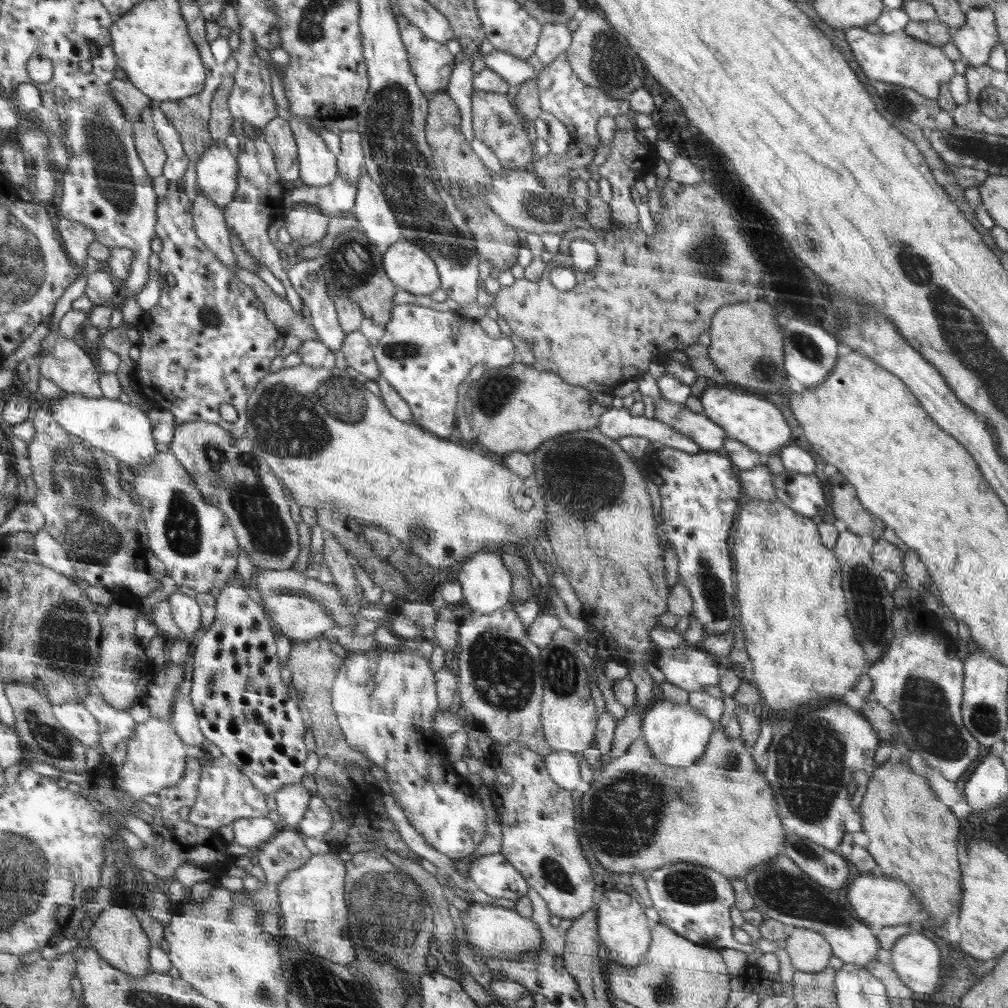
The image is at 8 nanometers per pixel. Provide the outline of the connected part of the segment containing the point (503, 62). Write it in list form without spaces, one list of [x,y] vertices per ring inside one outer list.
[[[496,49],[484,56],[485,67],[500,74],[500,77],[503,77],[503,80],[512,86],[518,86],[526,80],[538,80],[538,74],[545,67],[536,60],[530,62]]]

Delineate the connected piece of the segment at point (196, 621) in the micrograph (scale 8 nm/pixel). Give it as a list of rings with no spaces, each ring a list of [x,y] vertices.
[[[183,590],[170,597],[173,617],[183,632],[183,636],[197,636],[198,630],[203,627],[203,610],[195,593]]]

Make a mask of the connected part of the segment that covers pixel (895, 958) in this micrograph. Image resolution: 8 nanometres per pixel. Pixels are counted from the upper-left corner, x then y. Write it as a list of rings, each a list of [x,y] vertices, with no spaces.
[[[924,934],[901,936],[891,948],[889,960],[898,978],[913,992],[932,994],[940,978],[940,952]]]

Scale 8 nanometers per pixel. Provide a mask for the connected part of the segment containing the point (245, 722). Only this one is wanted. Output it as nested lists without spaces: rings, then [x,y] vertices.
[[[236,574],[230,584],[221,590],[217,601],[216,623],[200,637],[195,652],[193,691],[190,696],[207,740],[216,744],[224,755],[240,766],[257,789],[275,794],[284,785],[300,784],[306,776],[304,762],[308,748],[304,746],[305,718],[300,716],[302,710],[298,710],[298,706],[290,700],[288,686],[280,682],[274,632],[270,630],[270,622],[266,620],[262,608],[248,596],[240,574]]]

